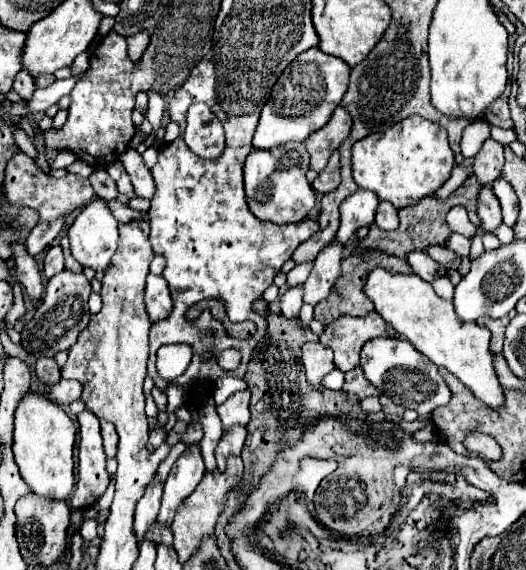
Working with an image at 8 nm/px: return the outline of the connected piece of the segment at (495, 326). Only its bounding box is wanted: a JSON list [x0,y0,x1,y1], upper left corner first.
[480,317,510,353]

